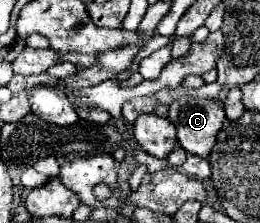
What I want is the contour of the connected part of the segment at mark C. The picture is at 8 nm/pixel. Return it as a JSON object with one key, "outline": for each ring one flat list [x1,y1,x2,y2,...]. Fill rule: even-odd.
{"outline":[[183,97,169,105,169,119,177,127,179,145,197,157,207,157,223,125,225,111,221,101]]}

